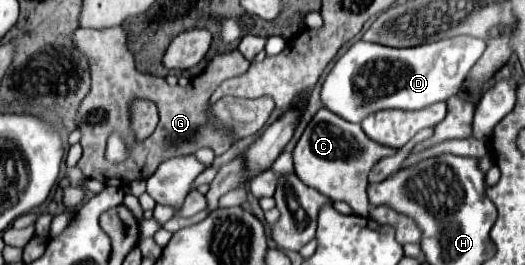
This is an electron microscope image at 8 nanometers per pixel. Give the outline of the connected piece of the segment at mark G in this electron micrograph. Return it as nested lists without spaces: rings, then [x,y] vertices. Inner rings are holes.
[[[120,26],[118,28],[102,28],[102,30],[78,28],[74,34],[74,42],[90,58],[90,64],[92,64],[92,68],[90,68],[92,90],[80,104],[80,110],[76,116],[78,128],[82,130],[80,144],[84,148],[84,154],[78,160],[78,168],[84,172],[84,176],[100,180],[106,186],[124,188],[124,184],[128,184],[132,180],[150,178],[154,174],[154,170],[158,168],[158,164],[172,156],[194,154],[200,146],[212,148],[216,156],[220,156],[228,150],[228,138],[208,126],[206,110],[208,110],[208,100],[210,100],[212,92],[226,78],[240,76],[248,70],[250,62],[238,50],[216,56],[214,60],[210,60],[210,64],[206,66],[206,70],[200,76],[192,78],[186,88],[180,88],[180,86],[168,86],[166,80],[136,70],[134,54],[128,46],[128,34]],[[132,100],[150,100],[158,106],[158,112],[160,112],[160,122],[158,122],[154,134],[148,136],[144,142],[136,142],[136,136],[130,130]],[[114,130],[120,130],[124,134],[126,142],[130,142],[130,158],[120,166],[108,164],[104,158],[108,134]]]

